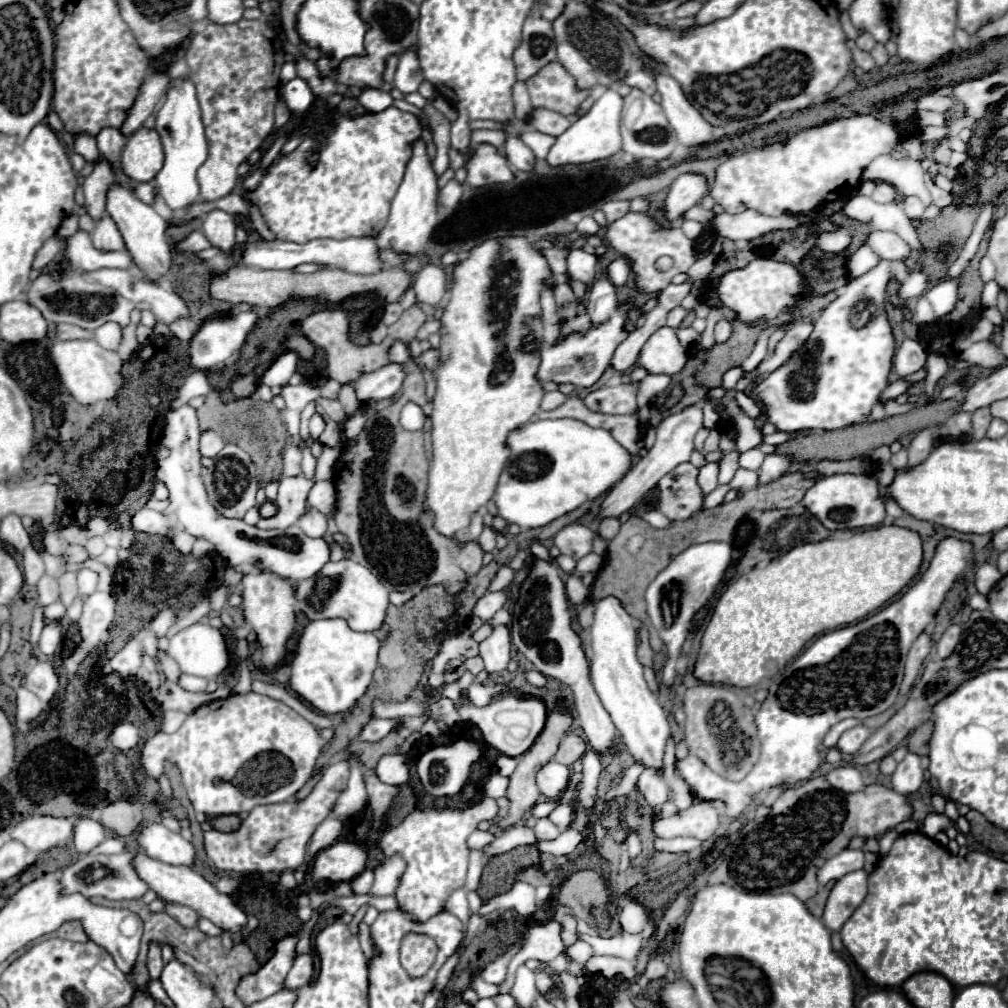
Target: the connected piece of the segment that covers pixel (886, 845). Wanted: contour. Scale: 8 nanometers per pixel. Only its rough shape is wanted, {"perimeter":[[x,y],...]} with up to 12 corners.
{"perimeter":[[887,829],[881,835],[881,851],[887,853],[893,841],[899,837],[895,829]]}

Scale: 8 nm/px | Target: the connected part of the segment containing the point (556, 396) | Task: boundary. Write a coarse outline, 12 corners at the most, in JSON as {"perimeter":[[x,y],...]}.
{"perimeter":[[559,391],[545,393],[541,409],[557,409],[567,401]]}

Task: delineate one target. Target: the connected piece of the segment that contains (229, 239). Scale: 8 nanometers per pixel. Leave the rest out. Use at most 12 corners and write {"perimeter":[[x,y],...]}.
{"perimeter":[[213,209],[203,219],[203,235],[213,247],[235,247],[233,215]]}

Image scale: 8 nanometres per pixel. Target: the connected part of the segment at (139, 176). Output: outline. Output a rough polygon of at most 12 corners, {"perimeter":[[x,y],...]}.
{"perimeter":[[141,127],[125,143],[121,169],[153,181],[161,167],[159,133]]}

